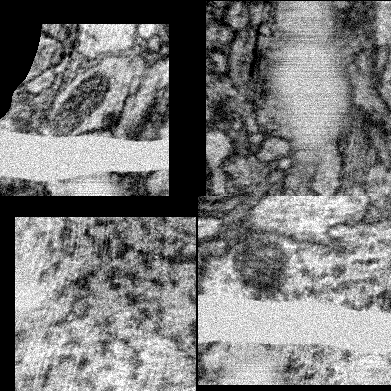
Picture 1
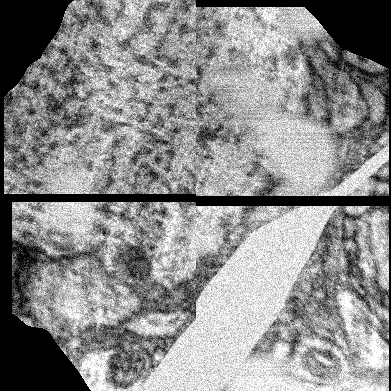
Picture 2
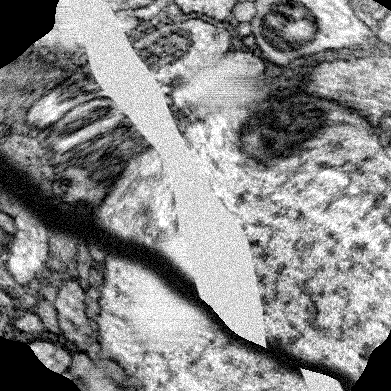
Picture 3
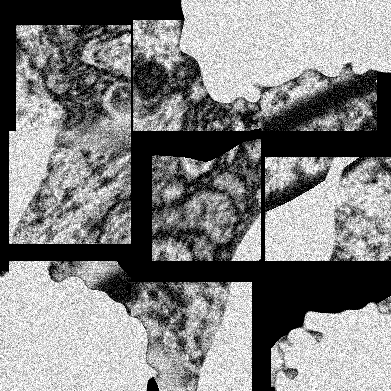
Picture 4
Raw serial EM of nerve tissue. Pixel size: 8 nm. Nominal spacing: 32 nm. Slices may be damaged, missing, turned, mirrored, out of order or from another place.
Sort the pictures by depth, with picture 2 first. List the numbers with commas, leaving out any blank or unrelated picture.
2, 4, 1, 3

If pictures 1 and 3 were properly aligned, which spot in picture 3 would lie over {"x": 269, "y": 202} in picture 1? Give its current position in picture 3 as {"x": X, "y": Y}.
{"x": 328, "y": 67}

